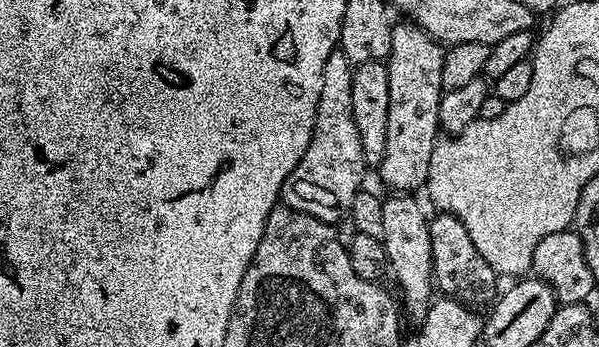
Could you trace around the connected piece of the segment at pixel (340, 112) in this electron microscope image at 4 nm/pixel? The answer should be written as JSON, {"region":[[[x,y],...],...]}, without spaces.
{"region":[[[339,49],[327,57],[311,141],[281,186],[280,202],[284,206],[307,213],[324,223],[336,224],[339,219],[348,216],[355,193],[362,190],[361,178],[367,174],[359,128],[355,125],[355,113],[351,109],[353,69],[354,64]]]}

